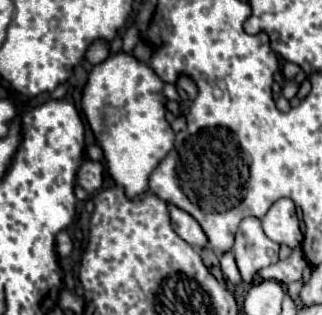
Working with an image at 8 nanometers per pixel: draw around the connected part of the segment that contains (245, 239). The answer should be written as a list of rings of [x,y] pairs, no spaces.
[[[245,218],[241,222],[235,234],[233,256],[243,282],[253,284],[253,278],[261,268],[267,268],[269,264],[275,264],[279,260],[277,252],[279,252],[279,244],[275,244],[265,236],[261,228],[261,220]]]

